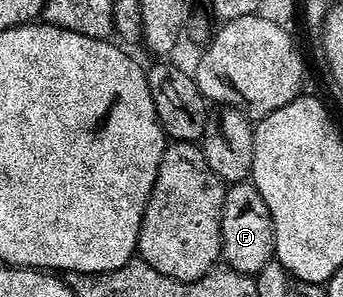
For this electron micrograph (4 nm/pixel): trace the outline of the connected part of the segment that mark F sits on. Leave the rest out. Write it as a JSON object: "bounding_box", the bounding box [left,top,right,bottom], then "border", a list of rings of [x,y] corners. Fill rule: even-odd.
{"bounding_box":[220,180,274,274],"border":[[[241,180],[237,184],[228,185],[221,211],[220,259],[236,272],[256,274],[262,272],[274,256],[271,214],[259,190],[249,180]]]}

